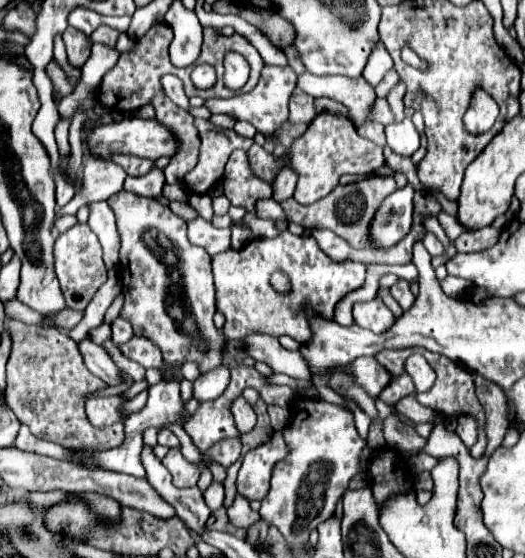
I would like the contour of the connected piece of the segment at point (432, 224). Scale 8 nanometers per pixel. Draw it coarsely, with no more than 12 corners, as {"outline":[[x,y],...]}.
{"outline":[[425,217],[423,225],[441,239],[445,247],[449,237],[435,217]]}

